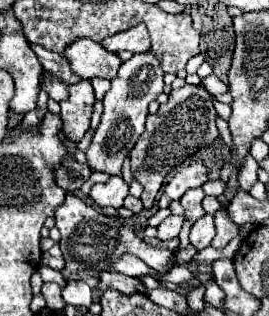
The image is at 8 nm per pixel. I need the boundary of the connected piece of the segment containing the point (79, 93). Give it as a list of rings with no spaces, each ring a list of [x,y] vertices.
[[[81,81],[77,85],[69,85],[69,99],[61,103],[61,121],[63,121],[63,135],[71,143],[79,143],[81,137],[89,131],[89,121],[93,113],[93,87],[89,81]]]

